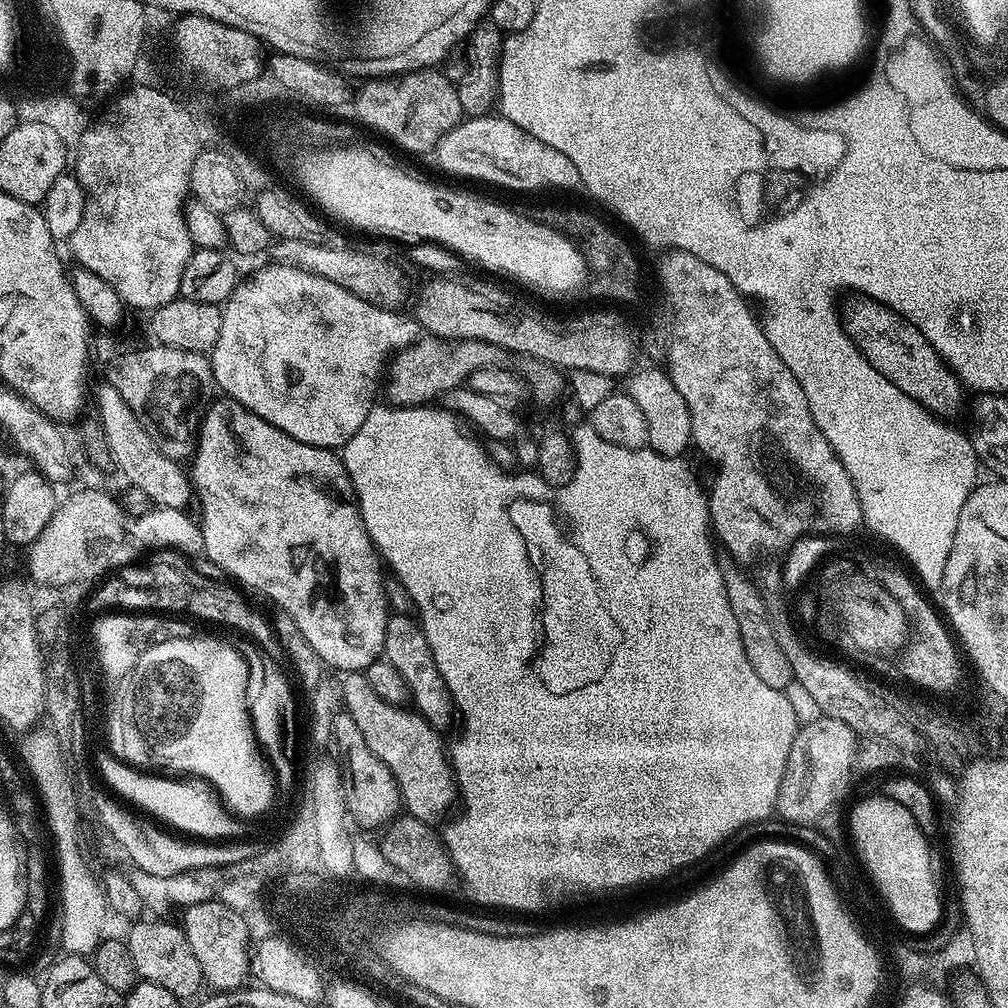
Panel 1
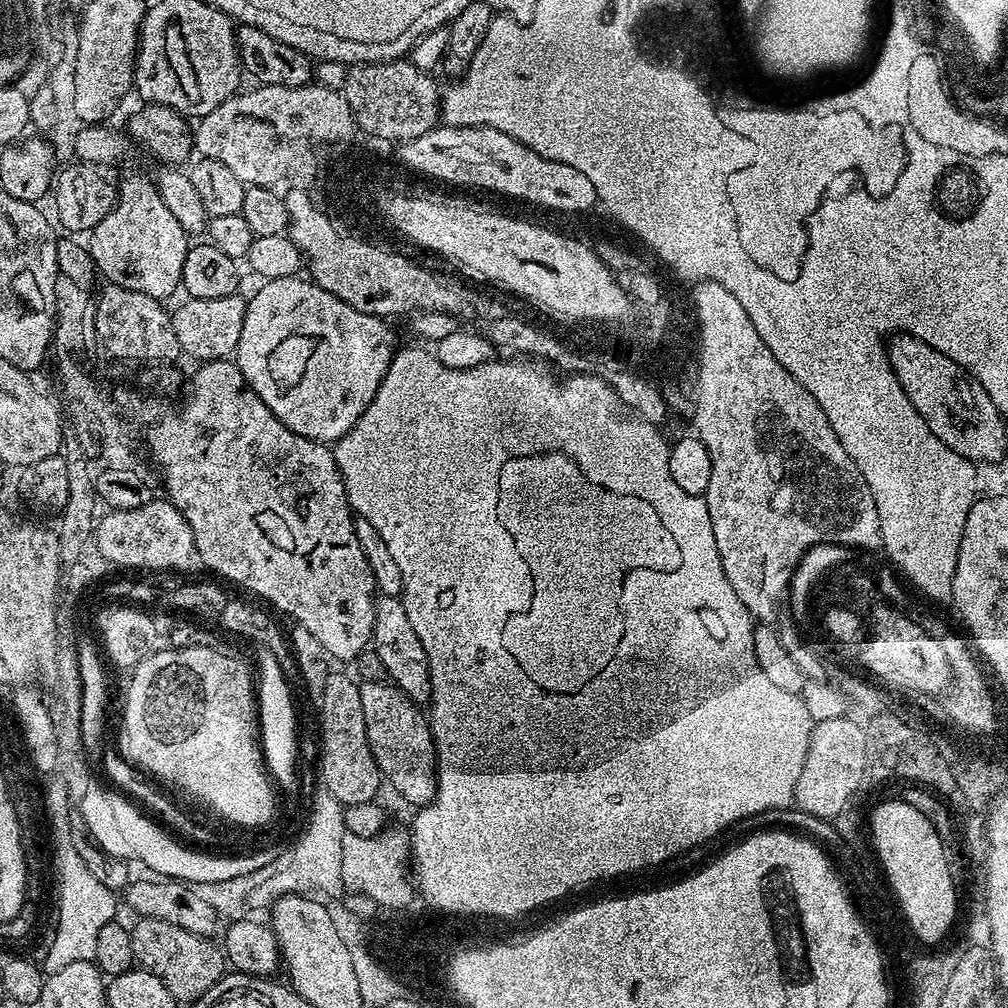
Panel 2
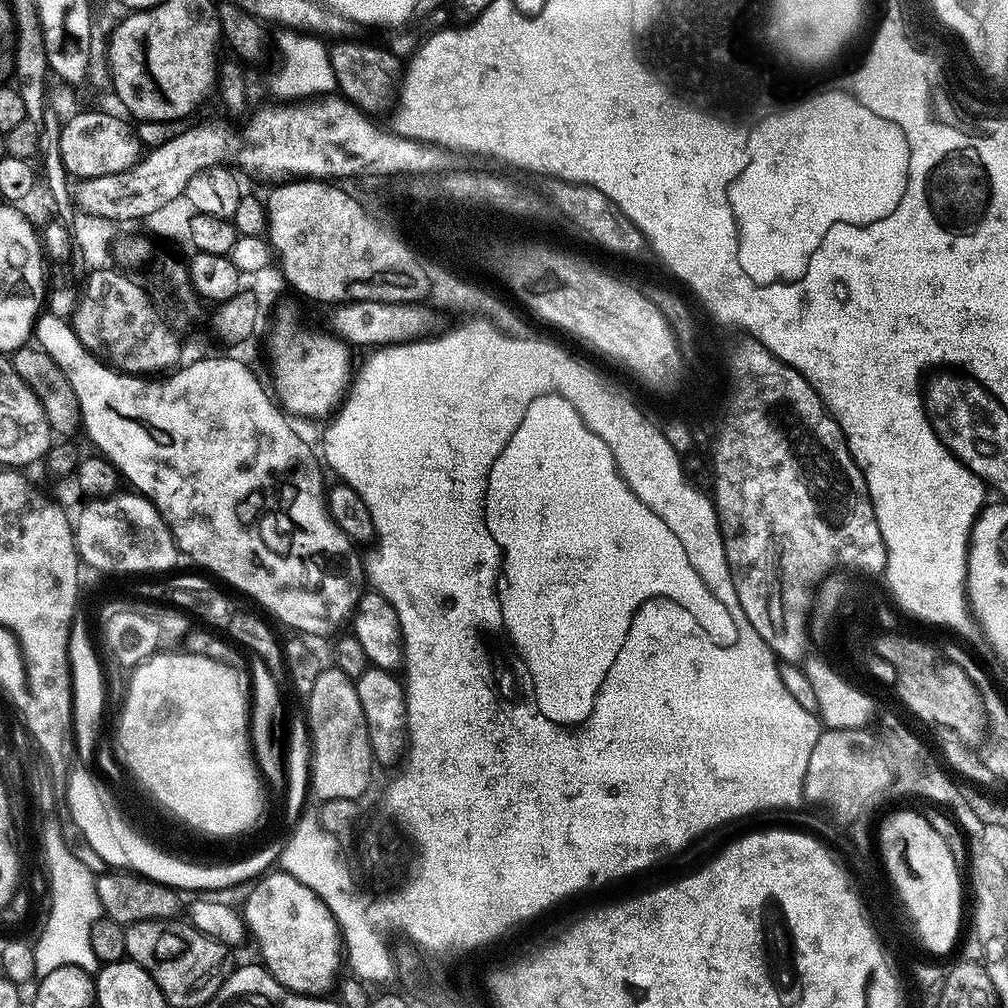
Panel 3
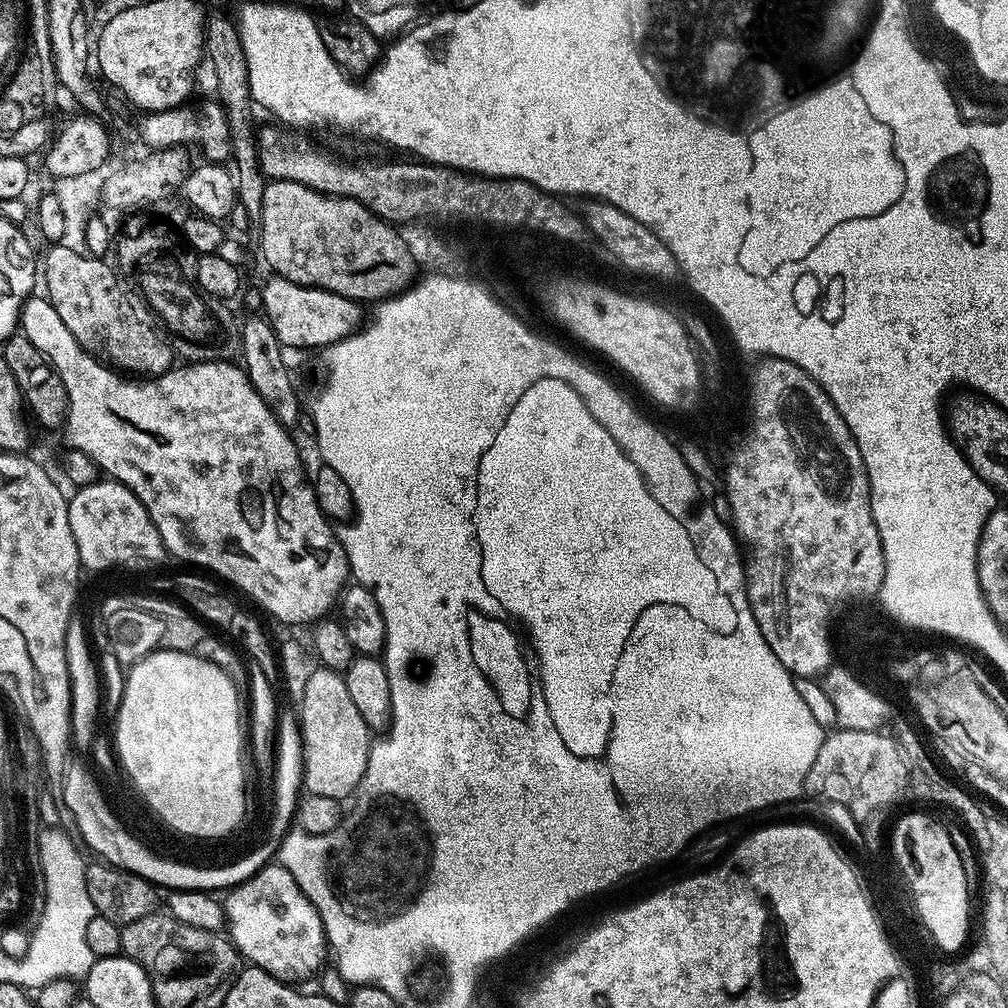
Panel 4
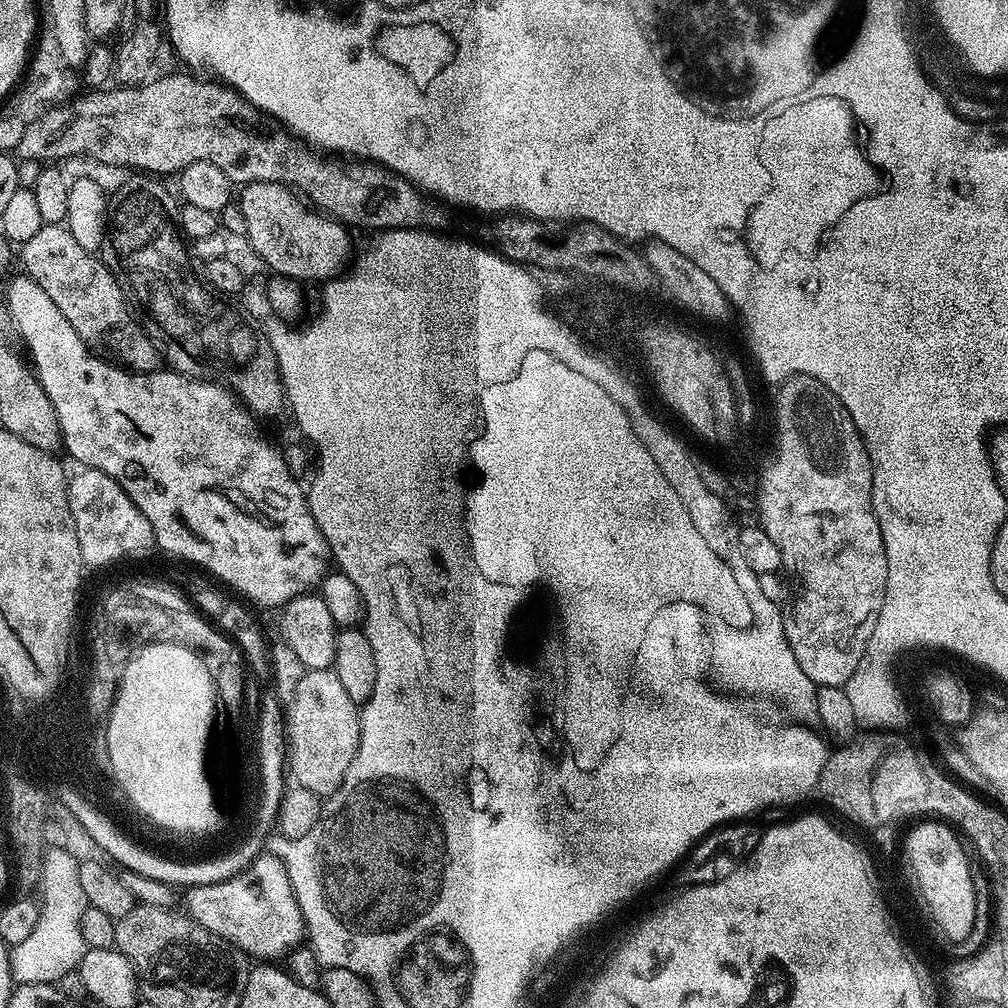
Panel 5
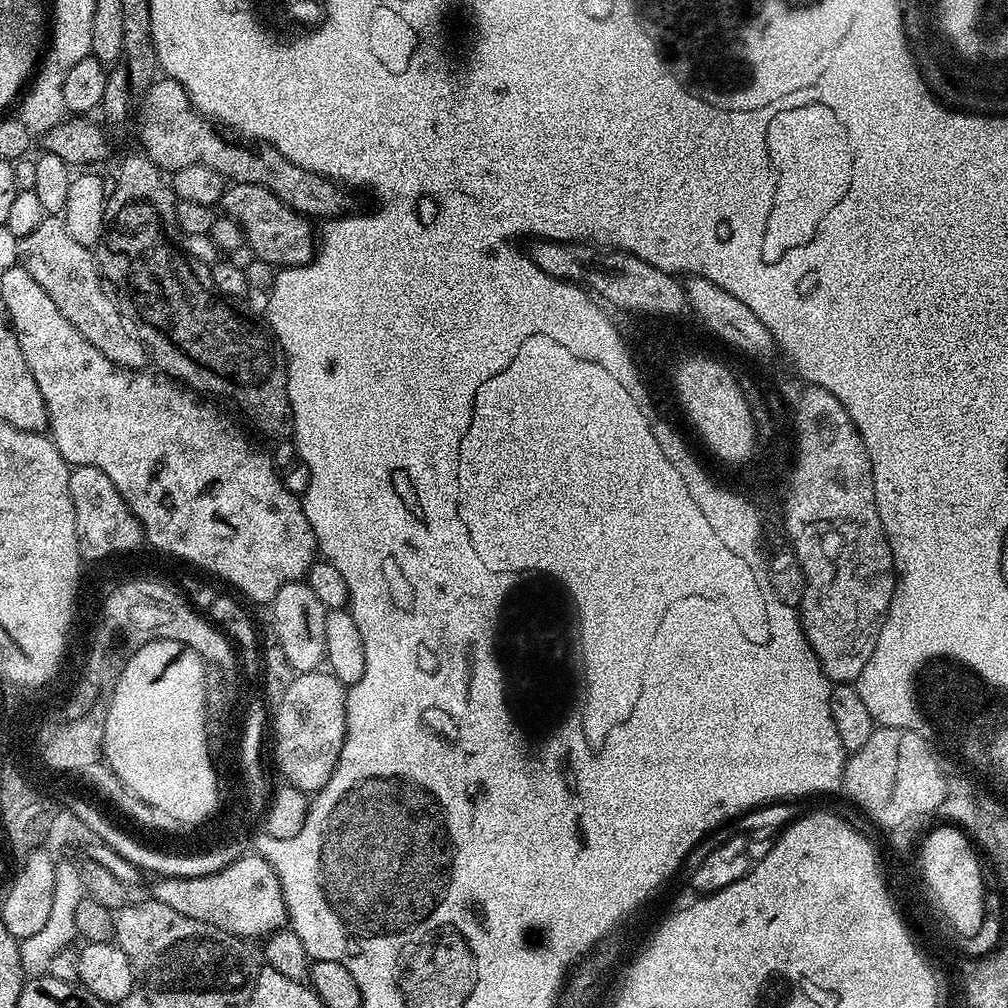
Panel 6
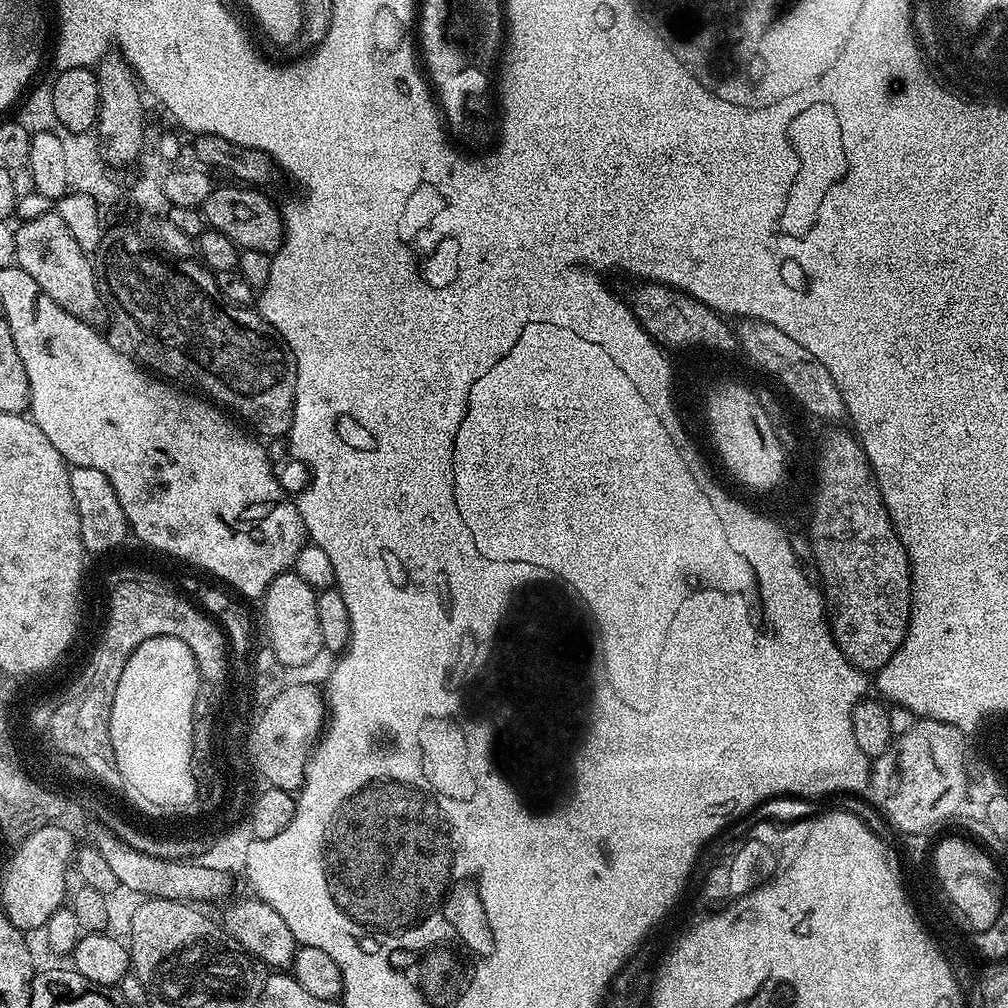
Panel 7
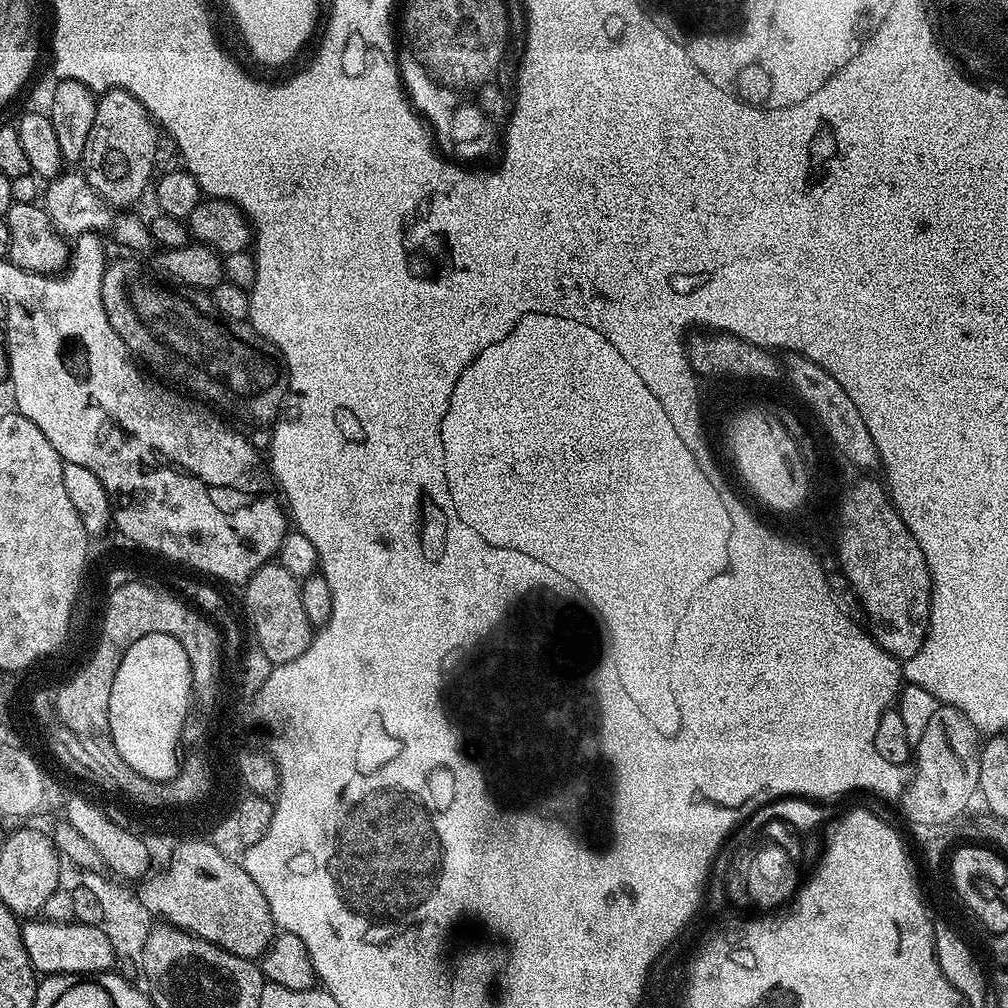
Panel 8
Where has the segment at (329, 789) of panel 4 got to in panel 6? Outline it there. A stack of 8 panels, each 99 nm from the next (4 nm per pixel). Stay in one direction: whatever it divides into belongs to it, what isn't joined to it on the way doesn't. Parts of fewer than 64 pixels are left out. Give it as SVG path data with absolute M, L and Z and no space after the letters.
M317 670L293 675L286 694L282 694L279 704L275 705L274 719L270 724L270 736L276 739L276 764L287 783L307 794L315 794L326 786L326 782L330 782L330 774L334 774L348 729L347 705L345 685L341 684L339 678L333 676L331 672Z

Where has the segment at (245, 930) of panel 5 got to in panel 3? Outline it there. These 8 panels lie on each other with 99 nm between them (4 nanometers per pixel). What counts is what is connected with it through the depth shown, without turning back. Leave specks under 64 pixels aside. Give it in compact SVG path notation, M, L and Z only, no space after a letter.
M269 871L247 889L242 915L251 939L256 939L260 947L263 967L283 988L304 996L323 997L331 993L328 991L332 983L333 988L337 983L340 964L342 968L342 937L336 919L310 886L286 871Z

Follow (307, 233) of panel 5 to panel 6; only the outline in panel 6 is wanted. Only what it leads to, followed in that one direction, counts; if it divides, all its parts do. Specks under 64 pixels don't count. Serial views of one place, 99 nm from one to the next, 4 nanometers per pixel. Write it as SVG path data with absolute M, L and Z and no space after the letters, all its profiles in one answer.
M232 184L227 189L226 195L219 202L221 209L227 210L235 216L236 221L242 226L247 247L251 248L253 257L264 260L277 269L293 268L299 264L309 264L314 255L314 228L310 225L309 217L295 212L290 206L286 206L274 193L266 190L266 186L257 184Z

